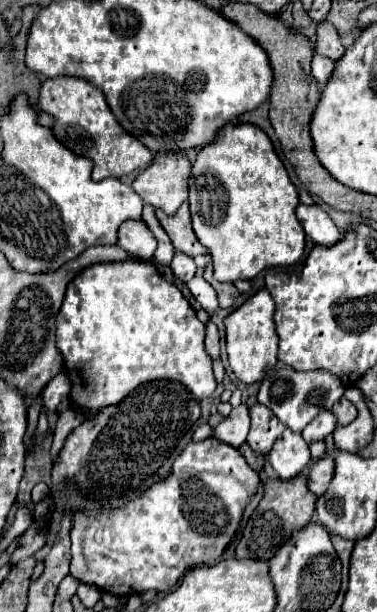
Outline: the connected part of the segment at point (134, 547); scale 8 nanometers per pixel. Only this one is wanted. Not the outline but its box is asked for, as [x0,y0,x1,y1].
[71,437,259,595]

